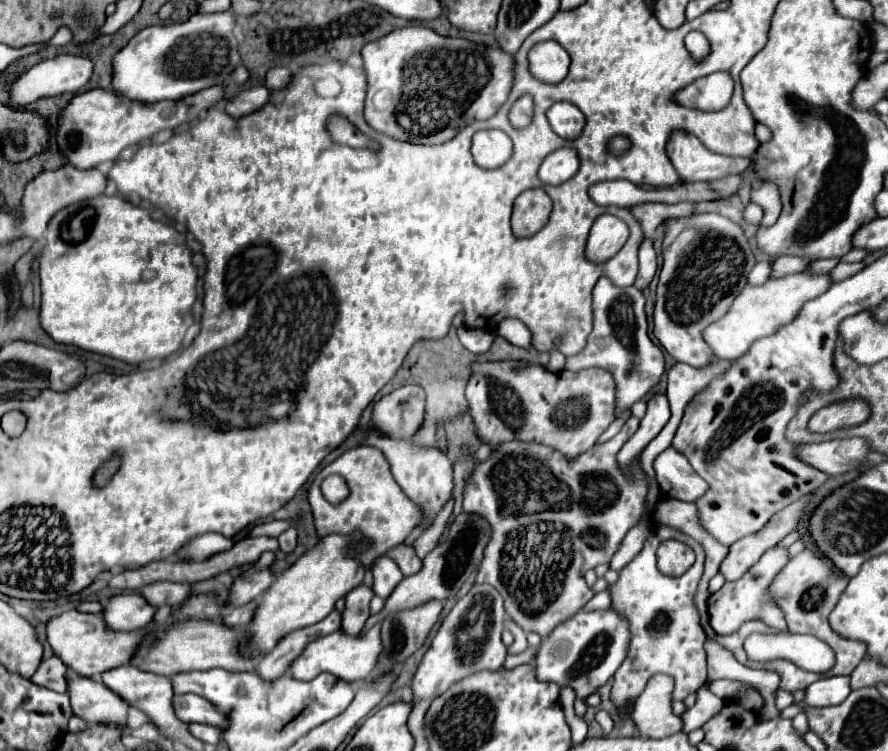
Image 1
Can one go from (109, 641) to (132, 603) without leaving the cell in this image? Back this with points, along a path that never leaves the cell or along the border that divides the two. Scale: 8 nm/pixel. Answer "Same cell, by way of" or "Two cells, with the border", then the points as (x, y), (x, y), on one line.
Two cells, with the border (101, 614), (104, 625), (110, 631), (115, 632), (139, 631), (152, 623)

